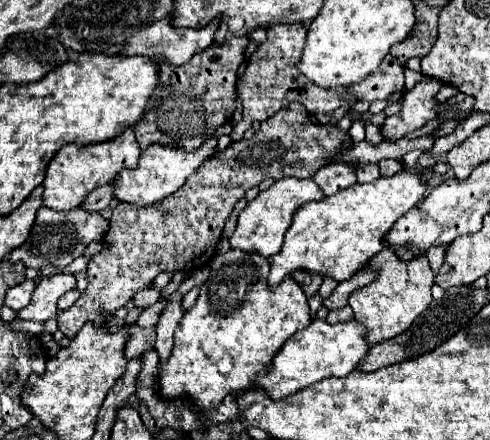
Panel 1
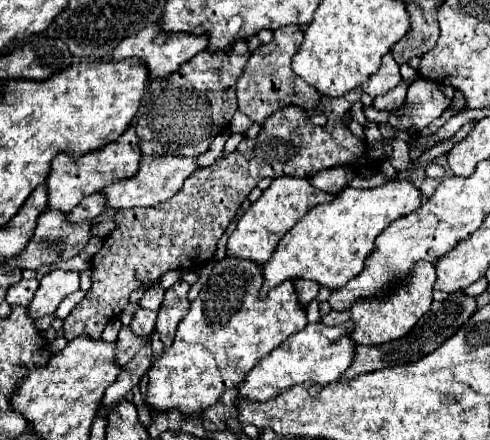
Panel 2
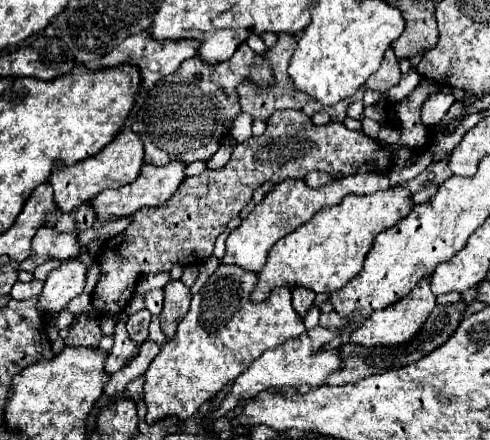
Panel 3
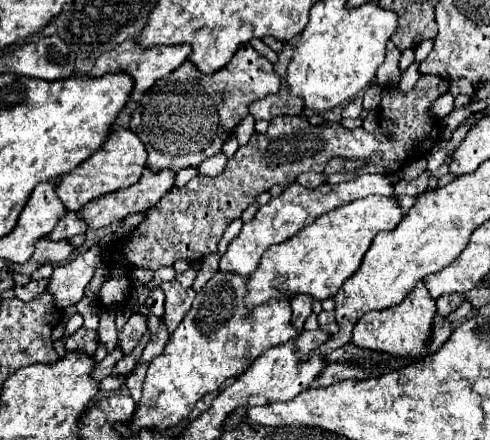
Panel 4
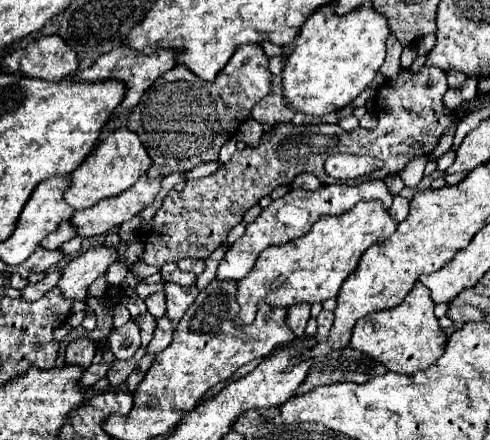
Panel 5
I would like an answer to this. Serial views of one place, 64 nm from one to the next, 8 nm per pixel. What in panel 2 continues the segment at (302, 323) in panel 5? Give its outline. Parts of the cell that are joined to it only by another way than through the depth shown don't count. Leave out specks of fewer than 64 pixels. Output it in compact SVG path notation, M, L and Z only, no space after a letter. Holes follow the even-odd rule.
M296 280L294 282L294 288L296 288L296 294L298 294L298 300L300 300L300 306L306 308L318 294L318 284L312 282L312 280Z

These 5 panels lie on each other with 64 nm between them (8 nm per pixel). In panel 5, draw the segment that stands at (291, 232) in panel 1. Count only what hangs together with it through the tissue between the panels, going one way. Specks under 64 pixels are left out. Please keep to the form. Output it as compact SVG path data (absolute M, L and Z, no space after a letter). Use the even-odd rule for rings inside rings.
M378 200L360 202L342 216L320 218L306 236L264 250L258 256L252 272L238 282L236 302L240 304L240 312L236 316L236 326L240 328L244 324L252 324L258 310L256 304L260 302L268 304L270 308L290 308L294 304L314 304L336 298L342 282L356 270L360 256L370 246L392 236L396 226L396 220L386 214Z

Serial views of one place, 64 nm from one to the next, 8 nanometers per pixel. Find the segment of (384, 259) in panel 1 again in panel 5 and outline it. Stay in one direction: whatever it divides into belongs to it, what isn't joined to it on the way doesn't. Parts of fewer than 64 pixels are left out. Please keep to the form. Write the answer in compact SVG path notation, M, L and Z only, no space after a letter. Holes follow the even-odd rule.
M416 282L412 292L404 298L400 306L392 310L374 312L358 320L350 340L350 348L388 366L386 370L392 370L396 374L412 374L416 370L428 368L434 360L440 358L444 346L446 346L446 336L434 316L434 302L430 298L428 288L424 288L420 282Z

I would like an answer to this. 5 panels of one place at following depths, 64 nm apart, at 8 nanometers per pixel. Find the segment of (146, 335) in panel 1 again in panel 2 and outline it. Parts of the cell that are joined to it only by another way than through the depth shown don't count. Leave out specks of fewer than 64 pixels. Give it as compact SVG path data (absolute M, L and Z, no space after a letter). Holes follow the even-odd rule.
M122 326L118 332L118 340L116 340L116 362L118 366L128 364L128 360L132 360L132 356L142 348L142 346L150 346L150 338L138 338L132 334L132 330L128 326Z

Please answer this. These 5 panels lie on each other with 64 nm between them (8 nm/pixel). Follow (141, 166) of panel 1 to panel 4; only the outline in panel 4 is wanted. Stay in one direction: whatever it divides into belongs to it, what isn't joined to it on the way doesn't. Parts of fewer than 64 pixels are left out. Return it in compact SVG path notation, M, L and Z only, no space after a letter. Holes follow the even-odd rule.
M146 168L144 174L142 174L142 178L140 178L134 186L128 186L128 188L124 188L124 190L120 190L120 192L110 194L110 196L100 196L100 200L88 202L88 204L78 212L78 216L88 224L88 230L100 230L100 228L104 228L104 226L110 226L110 224L114 224L114 222L124 220L128 214L144 212L144 210L156 206L158 200L160 200L164 194L168 194L170 188L174 186L174 178L176 178L174 172L156 172L156 174L154 174L154 172L150 172L150 170Z

